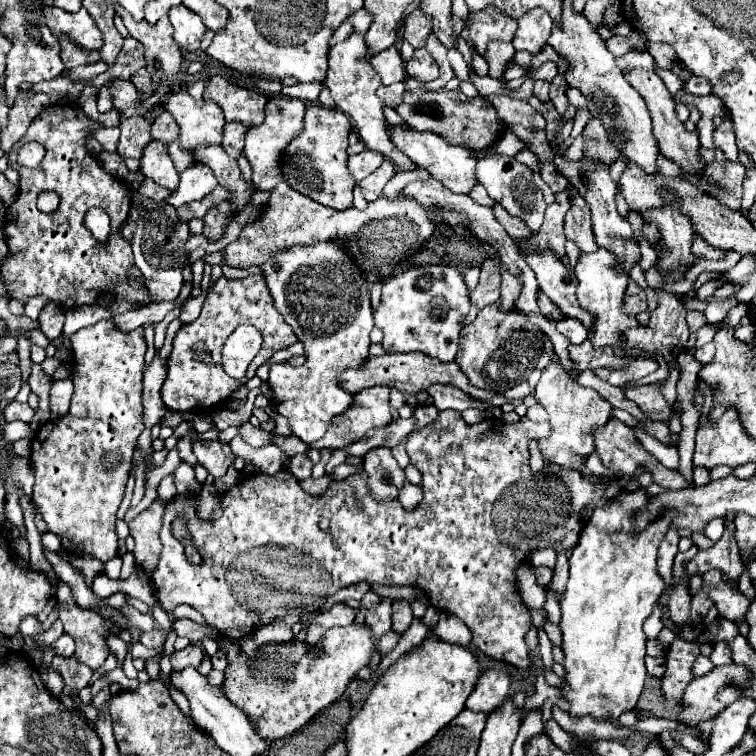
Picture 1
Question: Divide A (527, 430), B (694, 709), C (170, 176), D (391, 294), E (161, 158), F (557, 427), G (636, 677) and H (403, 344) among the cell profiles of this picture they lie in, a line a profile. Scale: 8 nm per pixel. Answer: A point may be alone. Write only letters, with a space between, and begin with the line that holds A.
A
B
C E
D H
F
G

